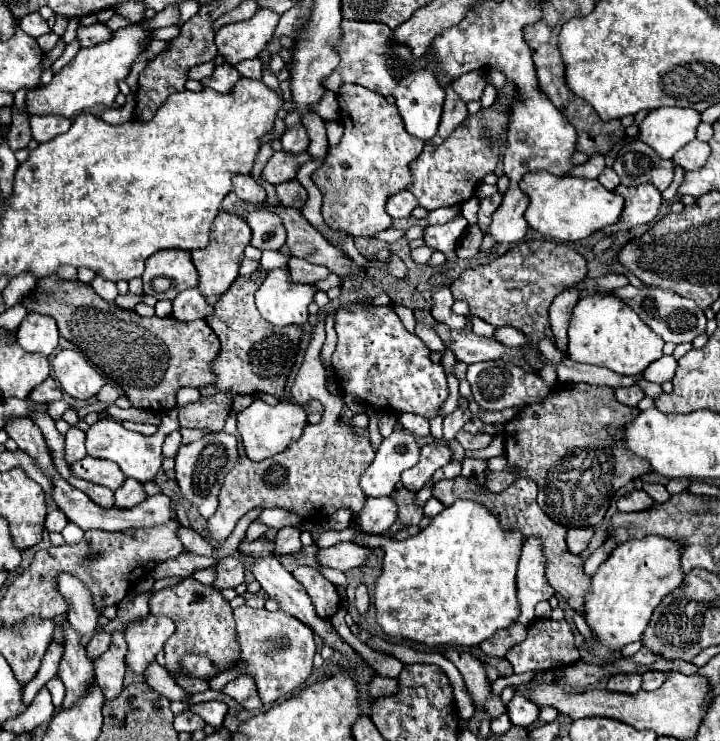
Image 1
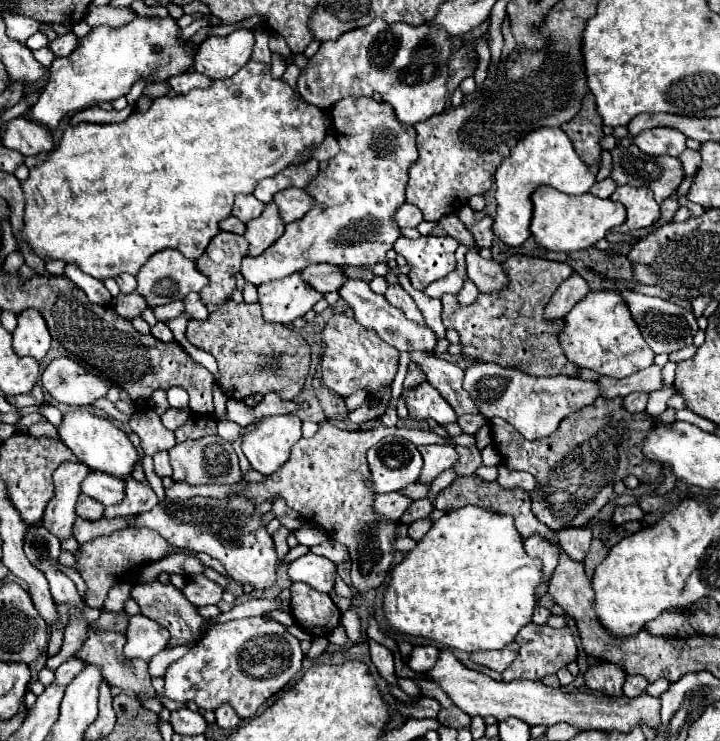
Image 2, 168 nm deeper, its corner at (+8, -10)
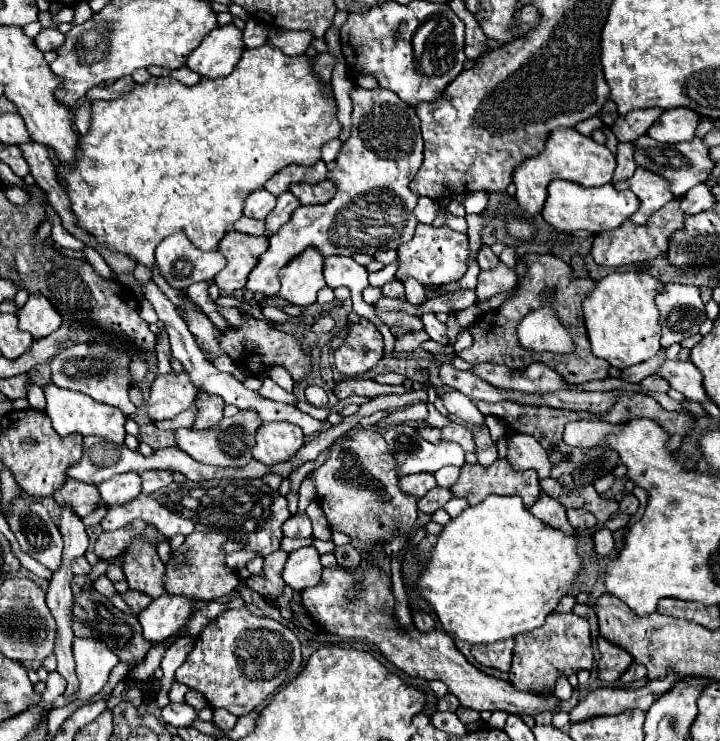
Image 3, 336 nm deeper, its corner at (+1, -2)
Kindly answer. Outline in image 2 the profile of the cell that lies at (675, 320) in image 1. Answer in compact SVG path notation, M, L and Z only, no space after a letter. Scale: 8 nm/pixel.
M624 290L622 298L628 304L632 320L638 324L638 328L640 328L646 344L654 350L654 354L662 354L662 352L670 354L670 352L676 352L680 348L692 344L692 338L698 332L696 316L692 312L686 312L684 308L676 306L670 300L644 296L644 294L638 294L638 292L632 292L632 290Z

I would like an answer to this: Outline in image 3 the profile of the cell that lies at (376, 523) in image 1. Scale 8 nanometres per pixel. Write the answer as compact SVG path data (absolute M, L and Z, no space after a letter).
M419 472L419 474L409 474L409 476L403 476L401 480L401 490L405 490L405 494L411 494L411 496L425 496L431 488L435 488L437 482L435 482L435 476L429 474L429 472Z

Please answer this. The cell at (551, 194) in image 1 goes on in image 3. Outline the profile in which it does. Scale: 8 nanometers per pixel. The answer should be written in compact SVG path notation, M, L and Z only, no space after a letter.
M555 180L549 184L547 190L549 190L549 196L541 210L541 216L545 218L547 224L551 224L559 232L615 230L639 208L639 198L633 192L617 192L613 184L585 188L569 180Z

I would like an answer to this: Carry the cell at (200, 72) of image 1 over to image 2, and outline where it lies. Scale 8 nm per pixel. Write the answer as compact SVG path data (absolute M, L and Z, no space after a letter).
M166 81L160 83L152 83L145 88L143 94L146 94L147 96L152 96L153 98L158 98L165 96L169 88L170 87Z

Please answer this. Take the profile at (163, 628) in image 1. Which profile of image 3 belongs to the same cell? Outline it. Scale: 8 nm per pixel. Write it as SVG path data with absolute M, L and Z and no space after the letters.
M165 594L155 598L141 614L139 622L143 626L143 636L149 642L161 642L179 632L195 610L197 600L187 596Z

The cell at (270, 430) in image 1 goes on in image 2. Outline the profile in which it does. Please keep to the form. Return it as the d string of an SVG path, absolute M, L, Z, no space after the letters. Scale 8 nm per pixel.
M296 414L268 416L242 436L242 452L254 470L270 476L288 460L290 448L300 438L300 418Z

